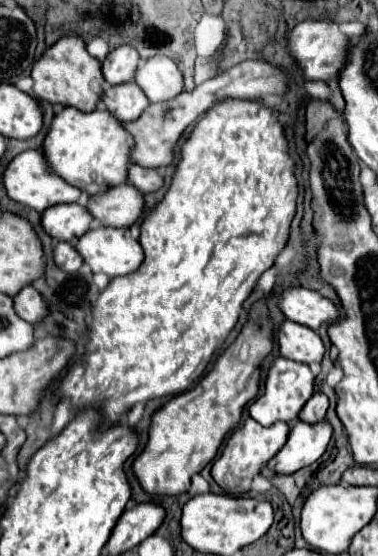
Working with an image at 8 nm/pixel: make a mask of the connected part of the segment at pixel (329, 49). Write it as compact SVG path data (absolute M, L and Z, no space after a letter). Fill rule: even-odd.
M307 19L307 21L299 23L289 37L289 51L295 57L295 61L299 63L299 67L303 69L307 79L319 79L319 81L339 79L339 71L349 61L349 49L351 49L349 37L343 35L339 31L339 23L333 23L333 21Z

